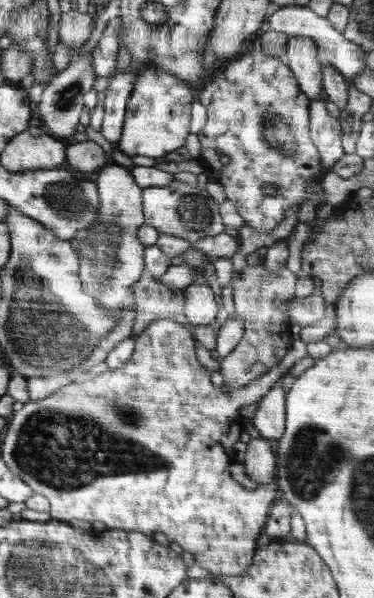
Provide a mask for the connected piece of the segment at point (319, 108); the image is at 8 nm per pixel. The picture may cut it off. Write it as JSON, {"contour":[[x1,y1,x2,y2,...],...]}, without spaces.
{"contour":[[324,97,312,99,309,106,311,141,320,153,320,170,329,171,345,155,341,141,341,124,331,117]]}

